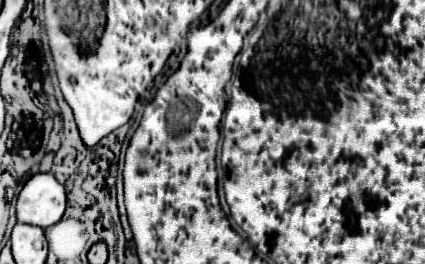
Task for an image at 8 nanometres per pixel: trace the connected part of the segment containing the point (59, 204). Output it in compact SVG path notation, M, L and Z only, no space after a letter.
M36 173L22 187L22 191L18 195L16 211L18 211L20 223L28 223L28 225L42 223L42 227L46 229L46 227L58 223L64 215L64 211L66 211L66 189L56 181L56 177L52 173Z

